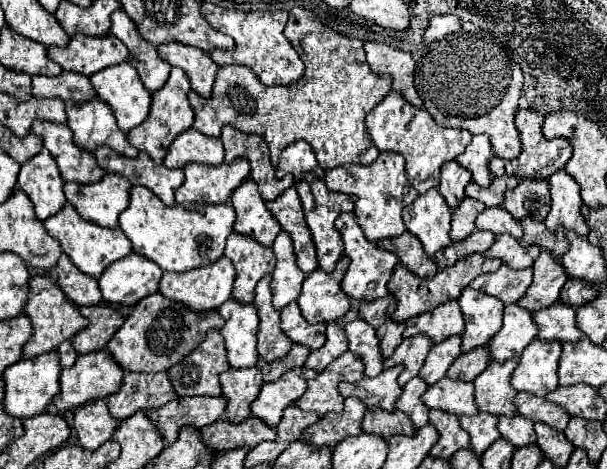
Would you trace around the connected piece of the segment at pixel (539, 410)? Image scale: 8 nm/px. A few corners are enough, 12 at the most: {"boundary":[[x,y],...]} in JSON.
{"boundary":[[517,393],[517,413],[565,431],[569,413],[545,397]]}

